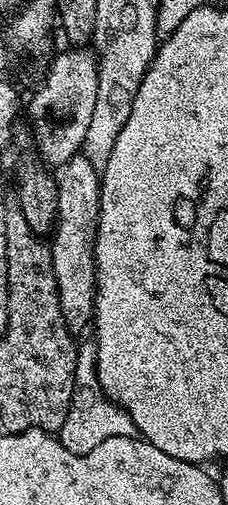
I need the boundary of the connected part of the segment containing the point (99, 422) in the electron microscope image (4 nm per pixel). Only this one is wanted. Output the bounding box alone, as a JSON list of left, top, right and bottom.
[58,342,138,455]

